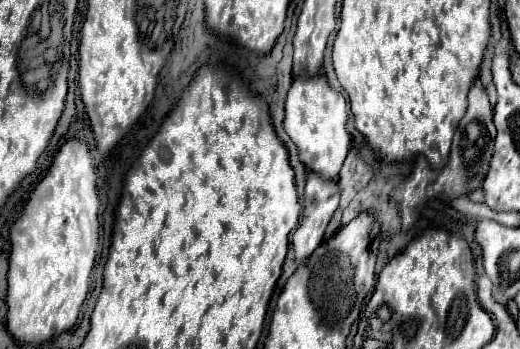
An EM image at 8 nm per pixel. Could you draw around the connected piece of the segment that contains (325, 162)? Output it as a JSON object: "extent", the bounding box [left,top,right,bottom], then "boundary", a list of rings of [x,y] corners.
{"extent":[284,74,352,180],"boundary":[[[324,74],[306,80],[296,78],[292,82],[286,96],[284,130],[296,144],[300,162],[306,166],[306,170],[320,174],[324,180],[338,180],[344,158],[352,148],[352,138],[346,132],[346,120],[346,100],[326,82]]]}

